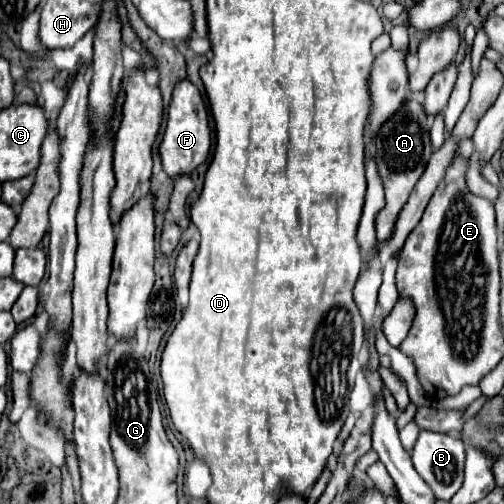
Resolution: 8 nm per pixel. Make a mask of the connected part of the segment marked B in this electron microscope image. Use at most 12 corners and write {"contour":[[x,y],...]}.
{"contour":[[421,430],[413,466],[441,500],[463,482],[465,444]]}

